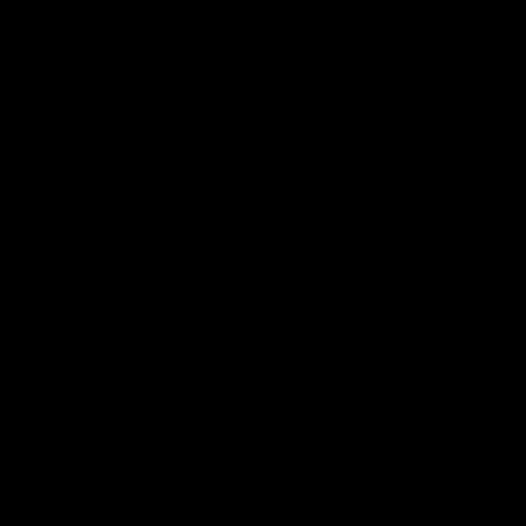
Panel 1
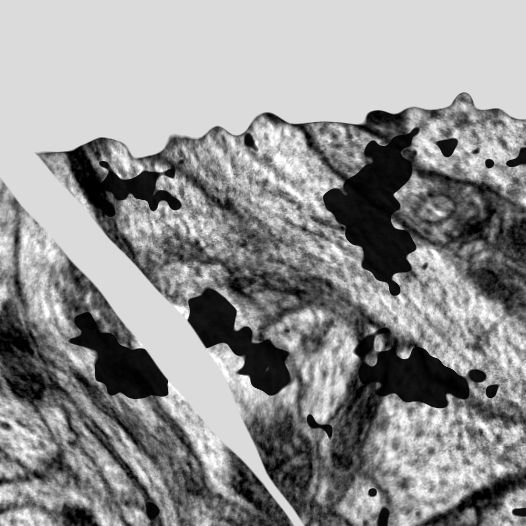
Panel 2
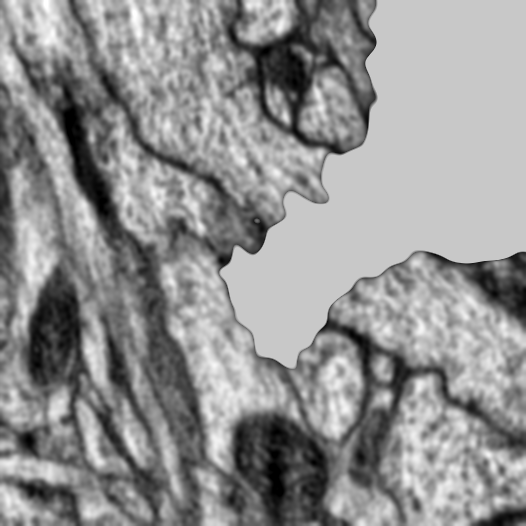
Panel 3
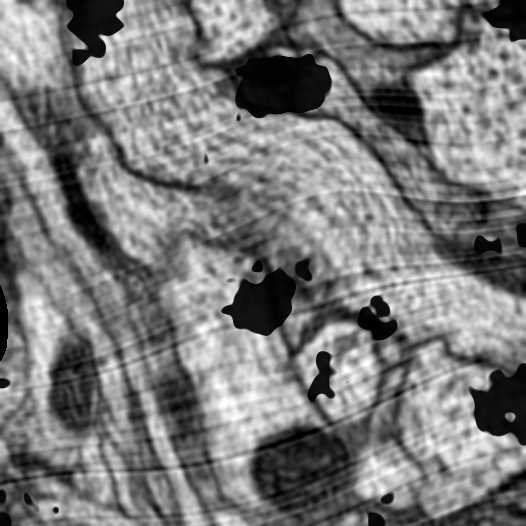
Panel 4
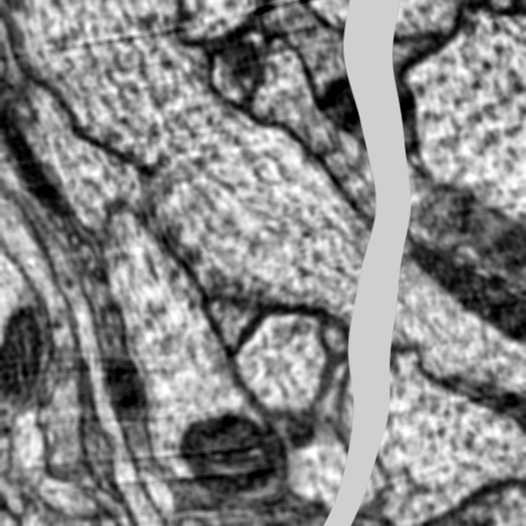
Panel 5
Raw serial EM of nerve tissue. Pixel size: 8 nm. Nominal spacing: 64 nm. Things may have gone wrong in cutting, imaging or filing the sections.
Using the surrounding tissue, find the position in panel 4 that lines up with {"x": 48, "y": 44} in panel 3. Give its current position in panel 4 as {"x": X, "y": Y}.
{"x": 42, "y": 84}

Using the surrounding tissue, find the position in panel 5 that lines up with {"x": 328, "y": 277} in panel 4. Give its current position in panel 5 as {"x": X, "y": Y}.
{"x": 259, "y": 288}

